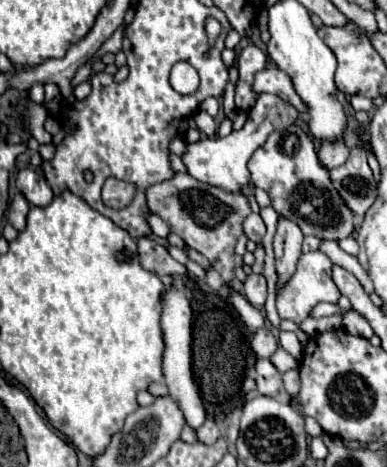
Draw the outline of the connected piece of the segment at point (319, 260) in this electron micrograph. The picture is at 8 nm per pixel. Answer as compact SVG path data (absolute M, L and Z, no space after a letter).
M312 251L312 253L304 253L298 261L298 269L294 273L294 277L286 283L286 287L280 291L280 297L276 299L276 309L280 319L290 319L294 323L302 323L314 305L326 301L326 303L338 303L340 299L340 291L332 279L332 267L334 263L328 259L328 255L320 253L320 251Z

